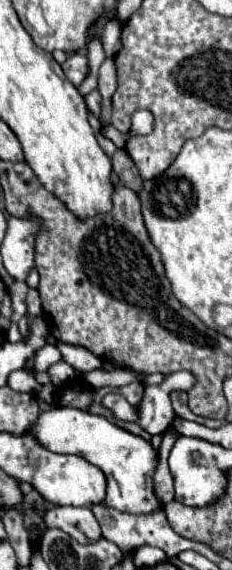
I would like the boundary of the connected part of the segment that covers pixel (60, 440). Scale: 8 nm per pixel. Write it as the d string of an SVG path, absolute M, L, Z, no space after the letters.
M49 407L47 411L41 411L29 433L51 453L79 455L99 467L107 477L107 495L103 501L107 507L125 513L151 513L161 507L153 493L157 453L143 437L109 423L105 417L73 407Z

